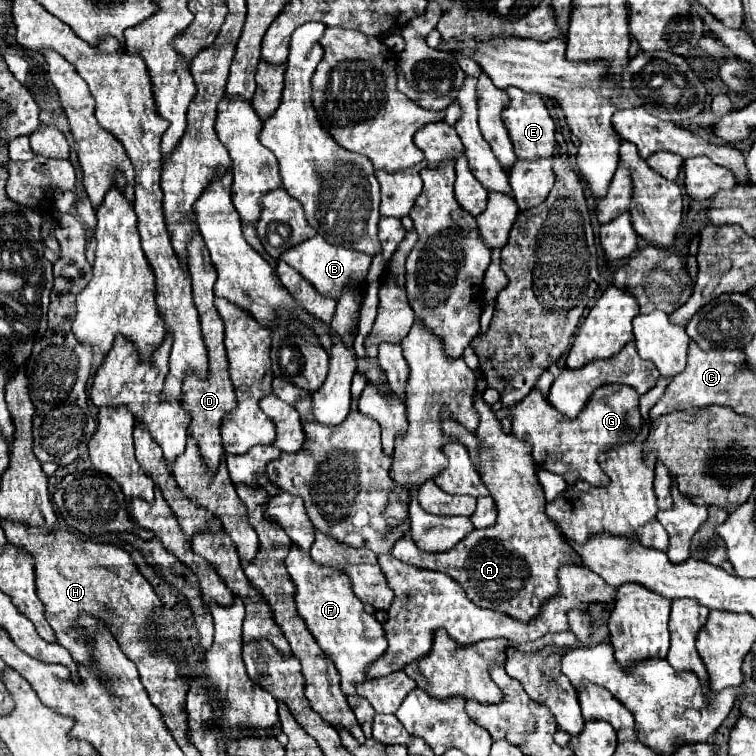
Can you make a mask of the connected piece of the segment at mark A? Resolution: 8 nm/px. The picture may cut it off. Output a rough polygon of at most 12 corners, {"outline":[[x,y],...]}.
{"outline":[[476,395],[496,523],[404,563],[450,575],[478,607],[530,623],[580,565],[546,517],[530,445]]}

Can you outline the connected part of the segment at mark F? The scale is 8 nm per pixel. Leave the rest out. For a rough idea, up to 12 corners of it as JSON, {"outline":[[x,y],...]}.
{"outline":[[294,545],[286,569],[296,609],[358,695],[386,653],[382,625],[344,571]]}

